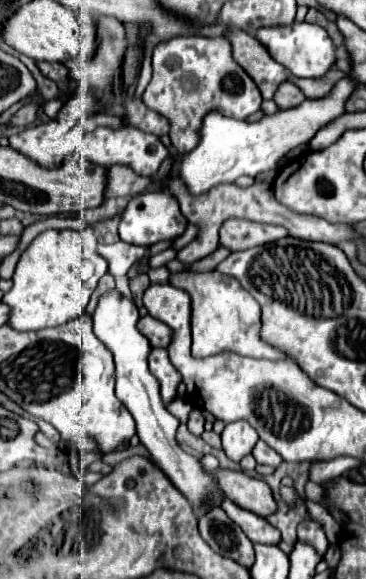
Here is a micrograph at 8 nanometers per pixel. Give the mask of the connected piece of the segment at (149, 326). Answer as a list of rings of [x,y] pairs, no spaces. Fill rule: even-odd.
[[[144,316],[138,322],[138,330],[148,338],[152,348],[168,348],[172,342],[172,328],[168,328],[164,322]]]

